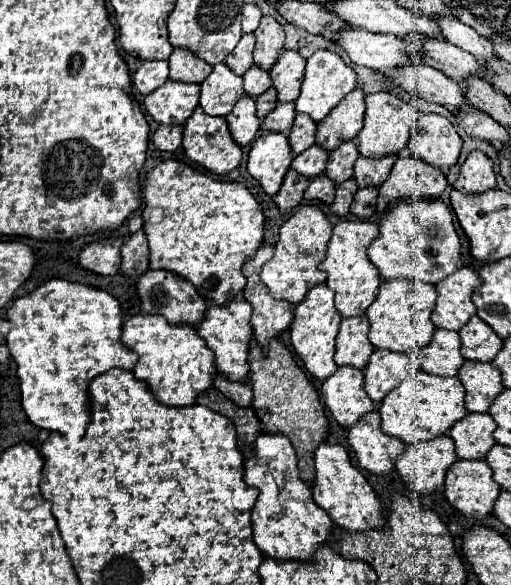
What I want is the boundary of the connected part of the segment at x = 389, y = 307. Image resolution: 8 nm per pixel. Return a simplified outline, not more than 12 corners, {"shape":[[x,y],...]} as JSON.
{"shape":[[382,281],[366,309],[376,349],[430,343],[436,289]]}

